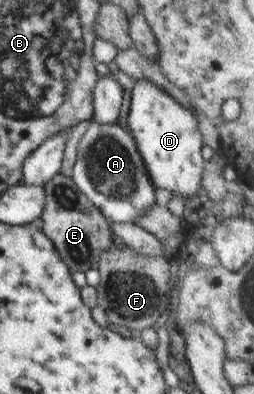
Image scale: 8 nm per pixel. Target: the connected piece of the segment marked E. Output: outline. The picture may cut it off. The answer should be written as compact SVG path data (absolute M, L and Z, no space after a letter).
M58 174L44 184L46 204L40 215L40 230L53 242L60 258L74 272L96 269L100 253L112 245L112 231L108 219L79 190L70 176Z

